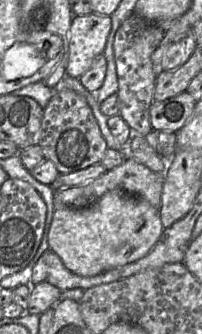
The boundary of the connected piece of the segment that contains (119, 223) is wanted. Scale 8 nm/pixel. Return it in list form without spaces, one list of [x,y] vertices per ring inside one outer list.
[[[114,189],[84,208],[56,209],[49,228],[48,244],[69,271],[89,277],[144,257],[163,230],[159,208],[136,195]]]

